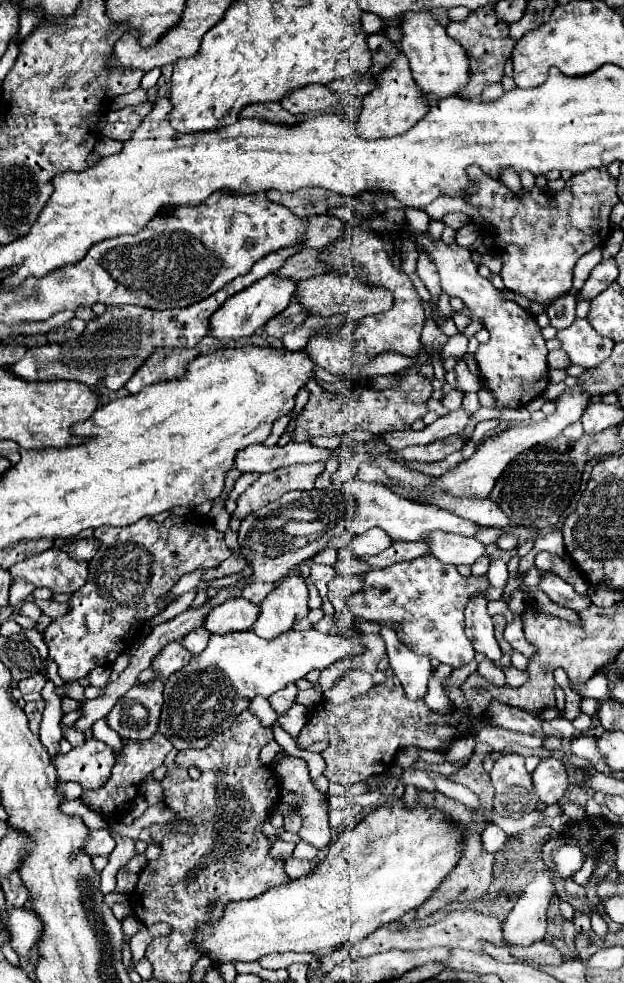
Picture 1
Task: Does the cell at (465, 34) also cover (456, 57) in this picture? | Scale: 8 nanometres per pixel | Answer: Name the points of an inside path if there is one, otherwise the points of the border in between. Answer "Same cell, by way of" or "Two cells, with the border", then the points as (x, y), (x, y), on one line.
Two cells, with the border (445, 28), (448, 36), (459, 42), (468, 53), (469, 82), (461, 91), (461, 95)

